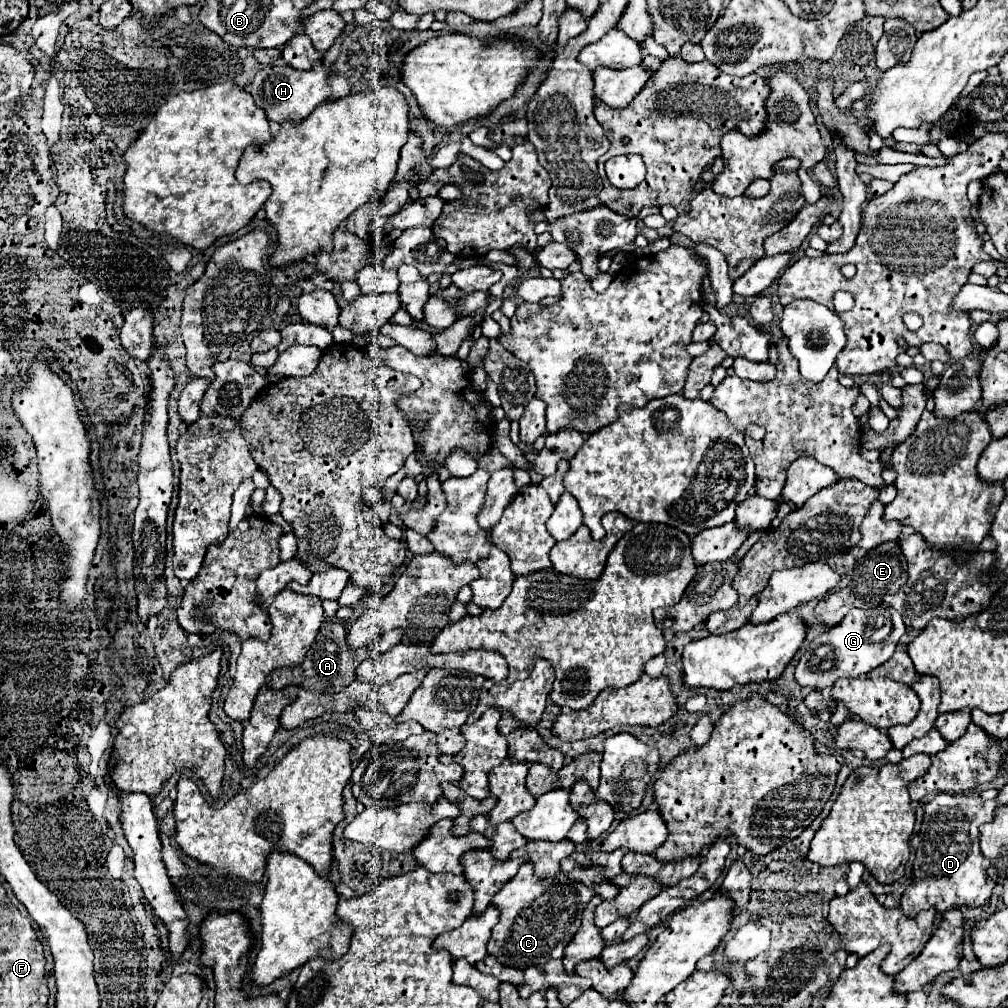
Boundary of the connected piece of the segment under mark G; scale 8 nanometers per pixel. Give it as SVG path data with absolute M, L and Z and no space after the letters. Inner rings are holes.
M853 608L841 624L829 628L821 636L817 636L801 656L797 668L795 668L795 682L803 688L813 690L825 690L835 684L839 678L859 678L875 670L877 666L885 664L899 644L901 636L905 634L905 624L901 614L895 608L873 608L873 610L859 610ZM823 660L835 660L831 670L817 672L817 666Z

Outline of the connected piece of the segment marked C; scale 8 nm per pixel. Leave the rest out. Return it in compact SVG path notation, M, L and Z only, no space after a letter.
M525 862L519 872L493 896L495 908L501 916L493 926L487 954L501 960L501 964L517 970L541 966L549 960L561 958L565 946L581 926L585 904L593 898L593 890L583 884L567 884L563 874L549 880L539 880L533 874L533 864Z

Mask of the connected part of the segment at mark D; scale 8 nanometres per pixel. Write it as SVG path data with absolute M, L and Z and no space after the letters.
M937 794L925 806L919 844L913 860L913 884L907 886L899 908L913 918L921 910L935 908L939 914L951 908L985 906L995 882L987 878L989 860L979 850L979 826L995 818L995 800L961 794Z

